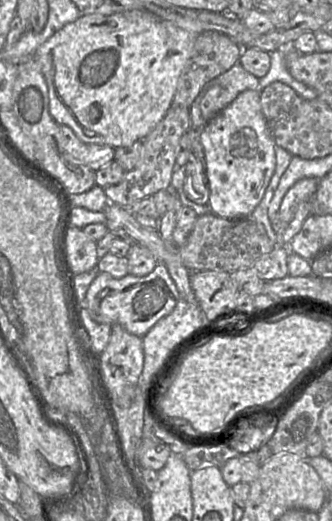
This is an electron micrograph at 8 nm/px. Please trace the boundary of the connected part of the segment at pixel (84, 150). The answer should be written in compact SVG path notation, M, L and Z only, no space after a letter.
M59 125L59 145L69 156L93 171L97 171L111 163L115 156L113 147L84 143L66 125Z

